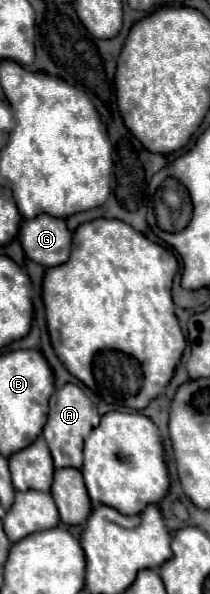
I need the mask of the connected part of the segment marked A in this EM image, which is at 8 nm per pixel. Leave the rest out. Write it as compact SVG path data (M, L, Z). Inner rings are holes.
M67 383L65 387L57 389L49 400L47 423L43 427L43 437L49 445L49 451L57 469L63 467L75 467L79 469L83 465L83 439L85 435L97 427L101 416L97 413L91 399L73 383Z

